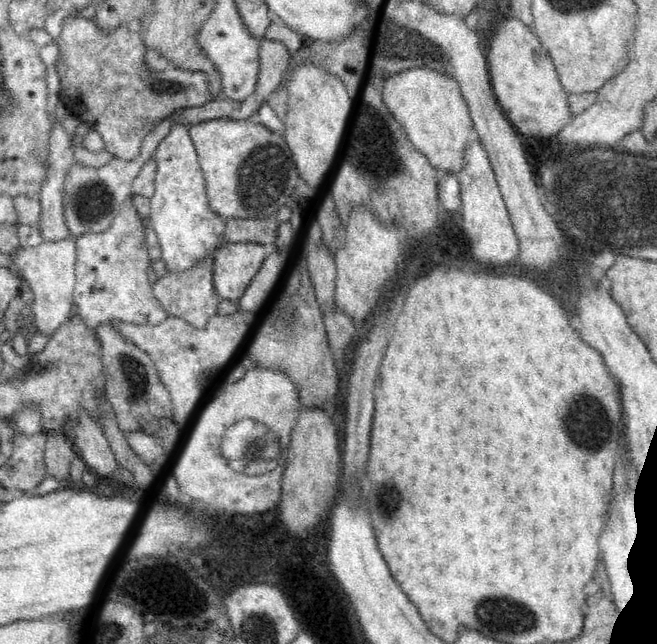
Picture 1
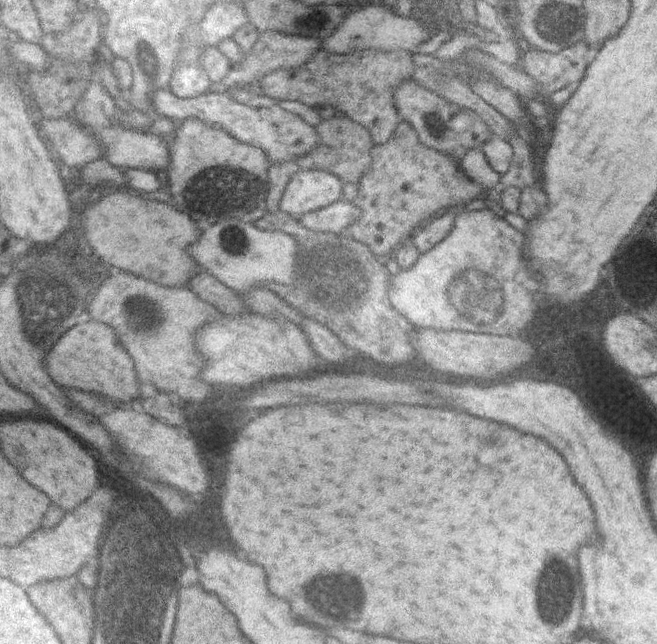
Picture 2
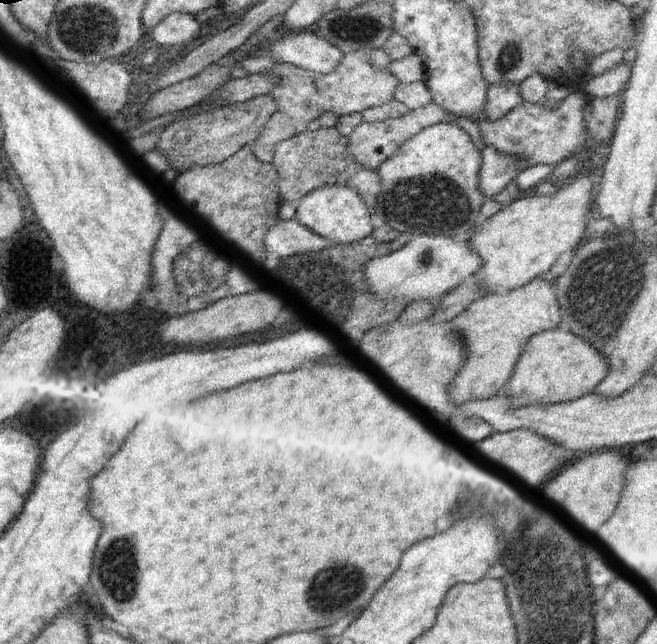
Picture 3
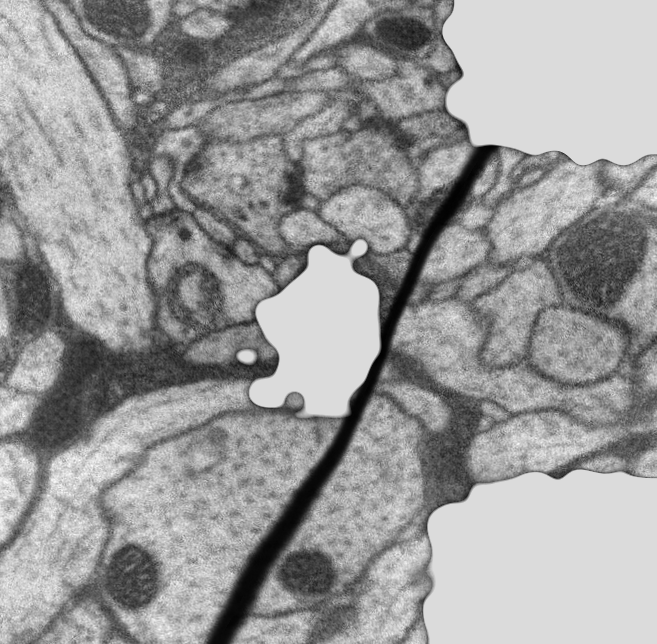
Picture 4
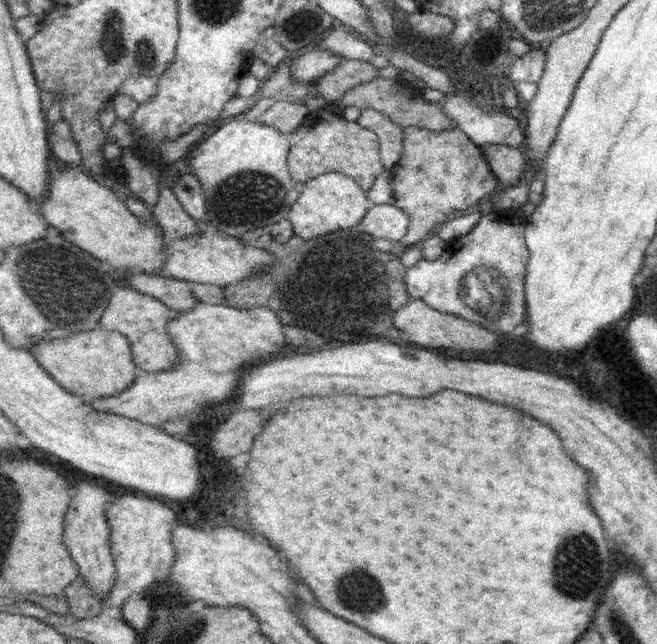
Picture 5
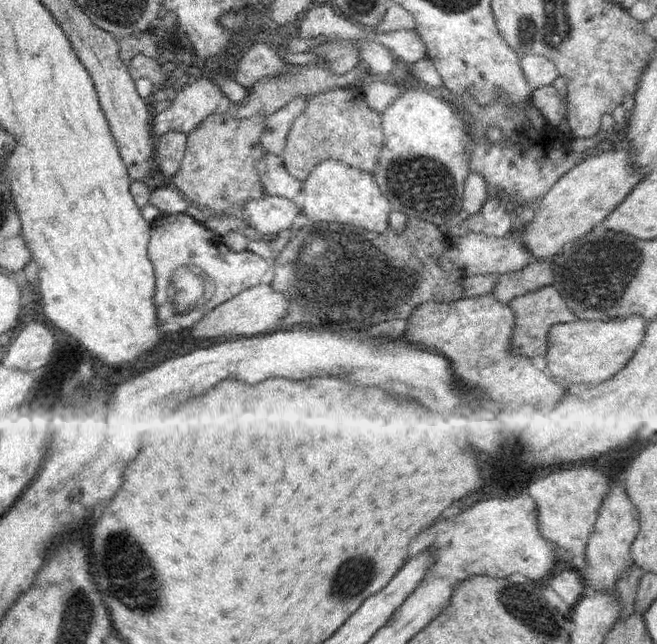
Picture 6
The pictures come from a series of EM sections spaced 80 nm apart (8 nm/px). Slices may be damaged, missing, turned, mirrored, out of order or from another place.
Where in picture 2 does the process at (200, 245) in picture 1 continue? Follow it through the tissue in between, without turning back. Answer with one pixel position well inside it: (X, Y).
(283, 138)

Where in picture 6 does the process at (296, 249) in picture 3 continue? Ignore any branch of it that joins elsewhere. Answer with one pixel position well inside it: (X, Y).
(272, 215)

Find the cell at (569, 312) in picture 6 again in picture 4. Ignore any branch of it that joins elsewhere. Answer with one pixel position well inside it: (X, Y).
(513, 307)

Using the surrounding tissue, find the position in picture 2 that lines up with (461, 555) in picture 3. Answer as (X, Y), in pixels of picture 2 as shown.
(210, 568)

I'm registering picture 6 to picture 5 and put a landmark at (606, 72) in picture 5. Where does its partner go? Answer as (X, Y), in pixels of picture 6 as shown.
(66, 72)

